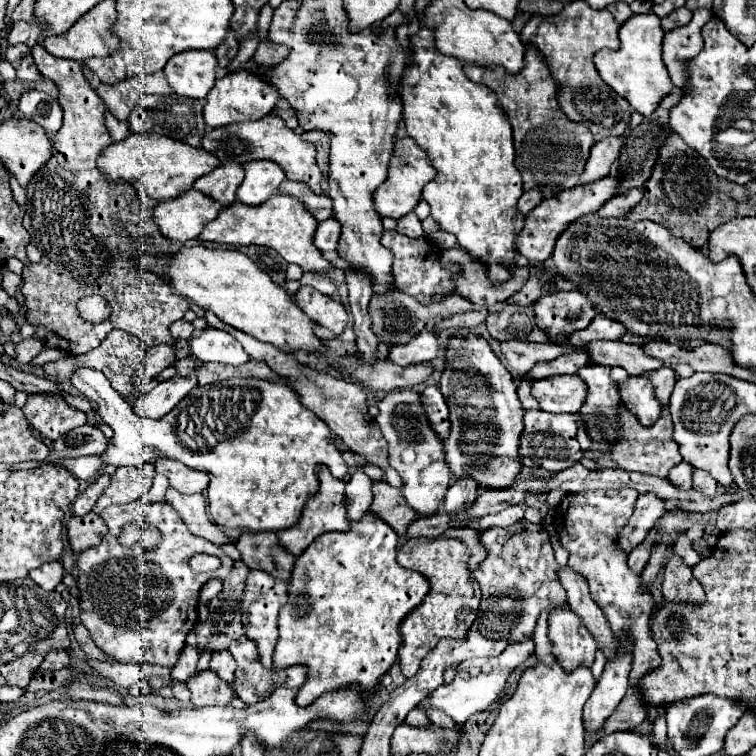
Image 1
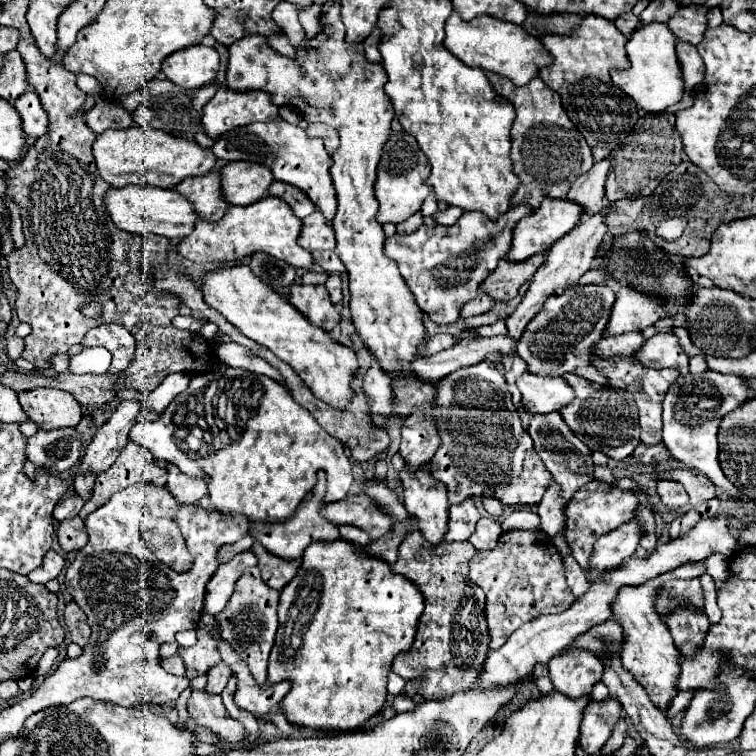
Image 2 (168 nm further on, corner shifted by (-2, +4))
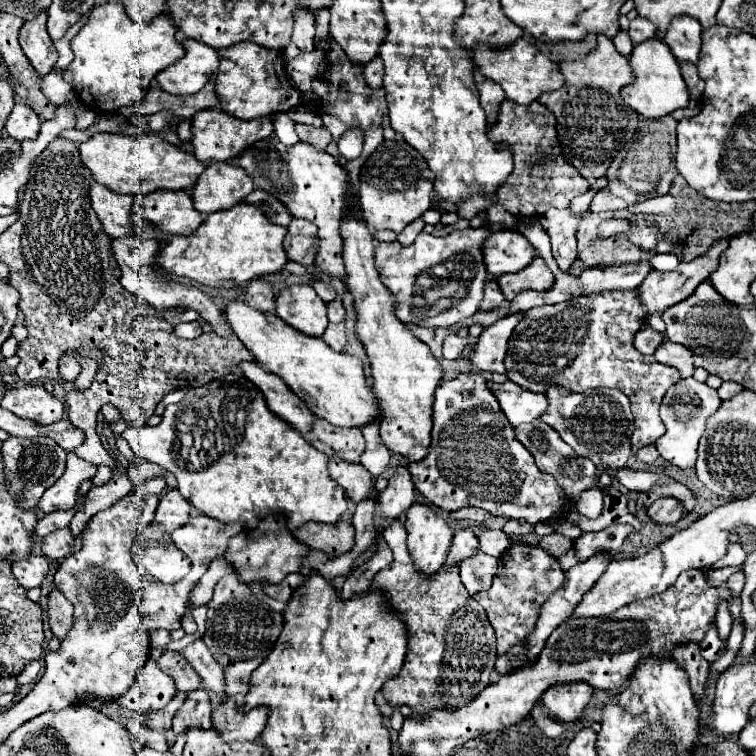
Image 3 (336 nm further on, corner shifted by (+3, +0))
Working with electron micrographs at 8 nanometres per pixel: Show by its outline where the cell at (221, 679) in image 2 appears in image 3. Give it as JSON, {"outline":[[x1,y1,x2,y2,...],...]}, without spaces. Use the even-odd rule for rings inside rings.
{"outline":[[196,689,186,697,184,705,176,711,172,721,172,731,176,735,182,735,188,729,208,729,212,727,210,713,212,713,212,707,210,707,208,693,202,689]]}

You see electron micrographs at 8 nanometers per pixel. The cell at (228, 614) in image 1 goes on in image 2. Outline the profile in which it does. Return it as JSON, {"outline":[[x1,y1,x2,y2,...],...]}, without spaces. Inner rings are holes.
{"outline":[[199,623,197,627,197,645,195,647,179,647,177,655,185,661,185,667,187,667,187,677,193,679,205,671,209,671,209,667,217,665,221,661,221,653,217,651,217,643,221,643,223,639,221,637,215,637,219,635,219,629,217,623,215,623,215,629,209,631,209,627,205,627,203,623]]}

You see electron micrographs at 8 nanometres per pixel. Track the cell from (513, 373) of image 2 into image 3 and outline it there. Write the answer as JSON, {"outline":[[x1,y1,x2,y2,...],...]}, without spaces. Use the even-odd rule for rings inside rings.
{"outline":[[508,315,498,319,494,325,486,327,480,335,478,345,470,353,470,363,478,367,480,371,494,371,504,375,504,355,506,355,506,345,508,339,518,325,522,315]]}

